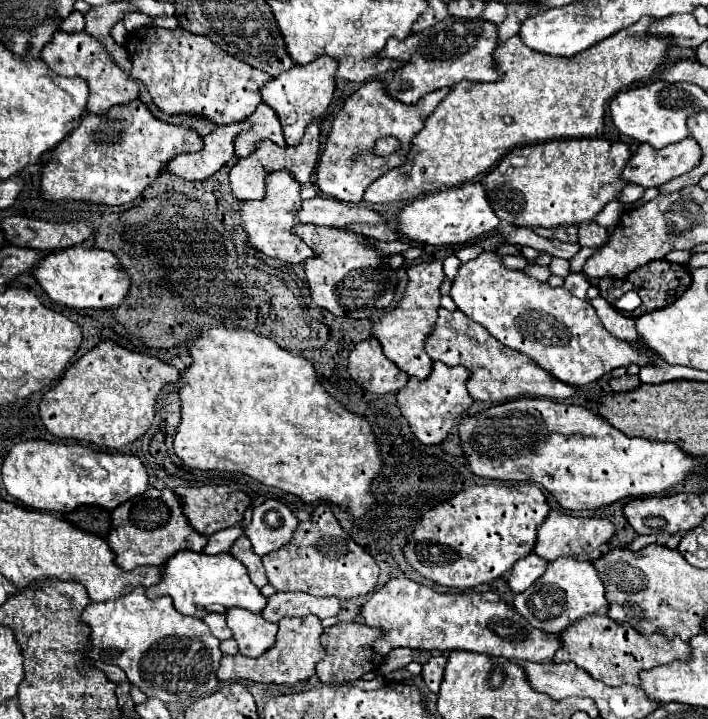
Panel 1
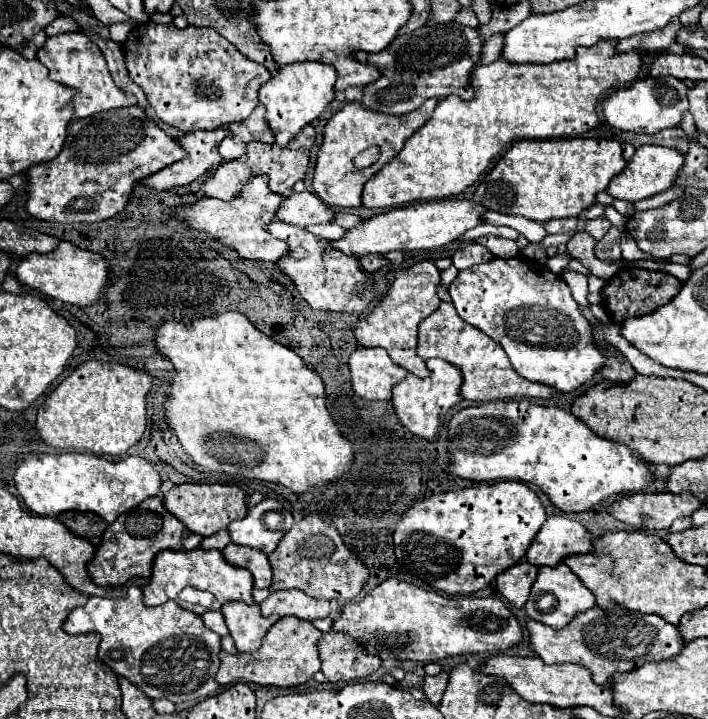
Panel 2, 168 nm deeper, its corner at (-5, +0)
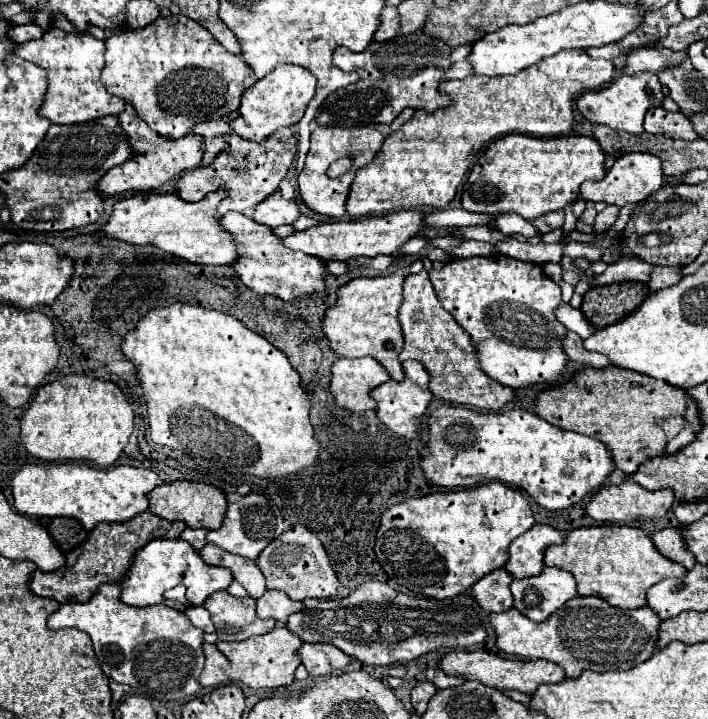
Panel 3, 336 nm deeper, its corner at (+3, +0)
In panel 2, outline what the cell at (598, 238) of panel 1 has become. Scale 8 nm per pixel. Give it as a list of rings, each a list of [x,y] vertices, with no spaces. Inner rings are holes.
[[[596,218],[596,220],[586,220],[584,230],[586,230],[588,234],[592,234],[594,240],[600,240],[602,236],[606,236],[606,232],[610,230],[610,226],[612,226],[612,224],[610,224],[606,218]]]

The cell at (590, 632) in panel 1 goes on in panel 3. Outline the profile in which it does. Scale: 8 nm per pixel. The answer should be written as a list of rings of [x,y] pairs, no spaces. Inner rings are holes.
[[[576,596],[540,624],[528,620],[516,608],[490,614],[488,618],[496,630],[498,650],[522,656],[526,660],[550,660],[562,666],[568,678],[576,678],[584,670],[628,670],[640,662],[646,662],[656,650],[660,624],[660,618],[646,606],[636,610],[620,610],[598,596]]]

